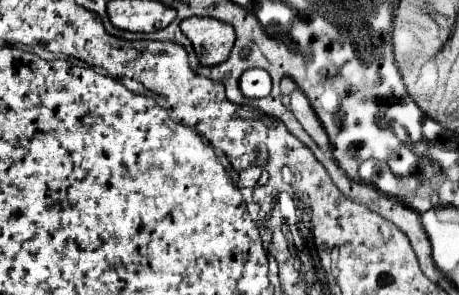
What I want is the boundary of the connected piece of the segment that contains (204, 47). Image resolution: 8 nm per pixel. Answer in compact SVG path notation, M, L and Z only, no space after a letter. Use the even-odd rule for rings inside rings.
M186 18L180 22L182 32L194 44L194 50L204 66L222 64L234 46L234 28L214 18Z

